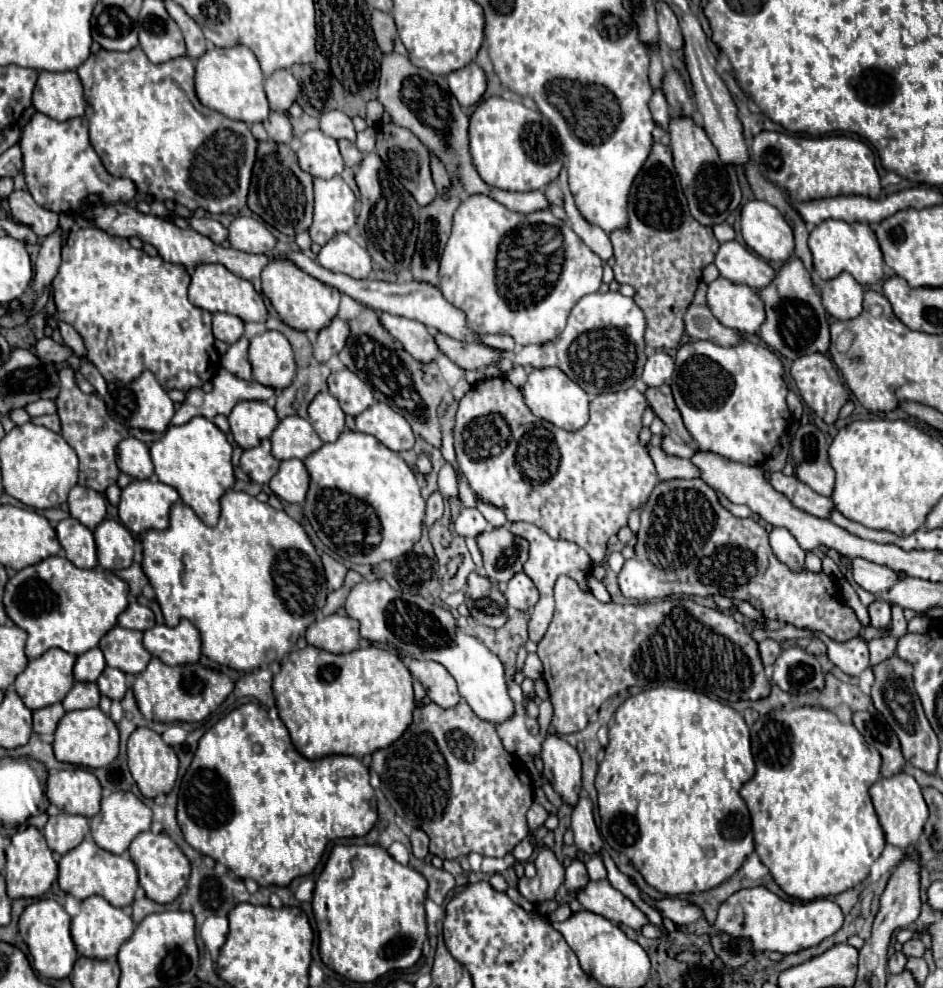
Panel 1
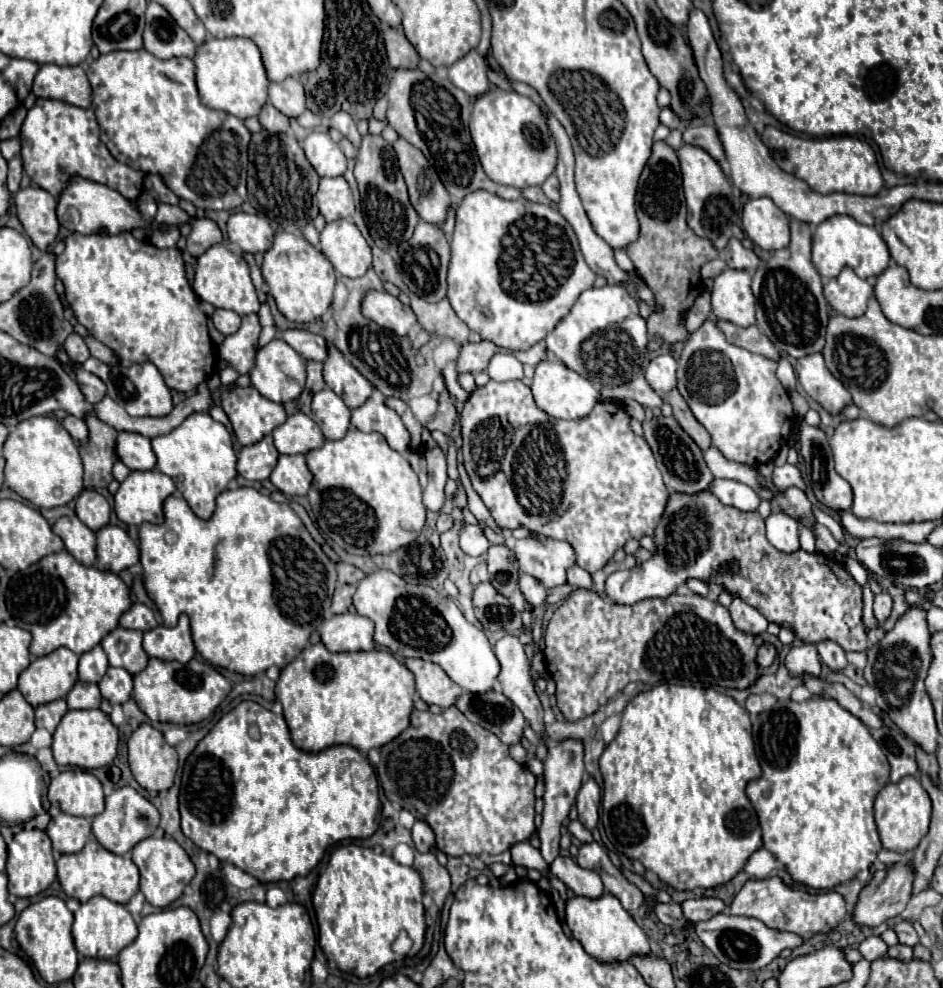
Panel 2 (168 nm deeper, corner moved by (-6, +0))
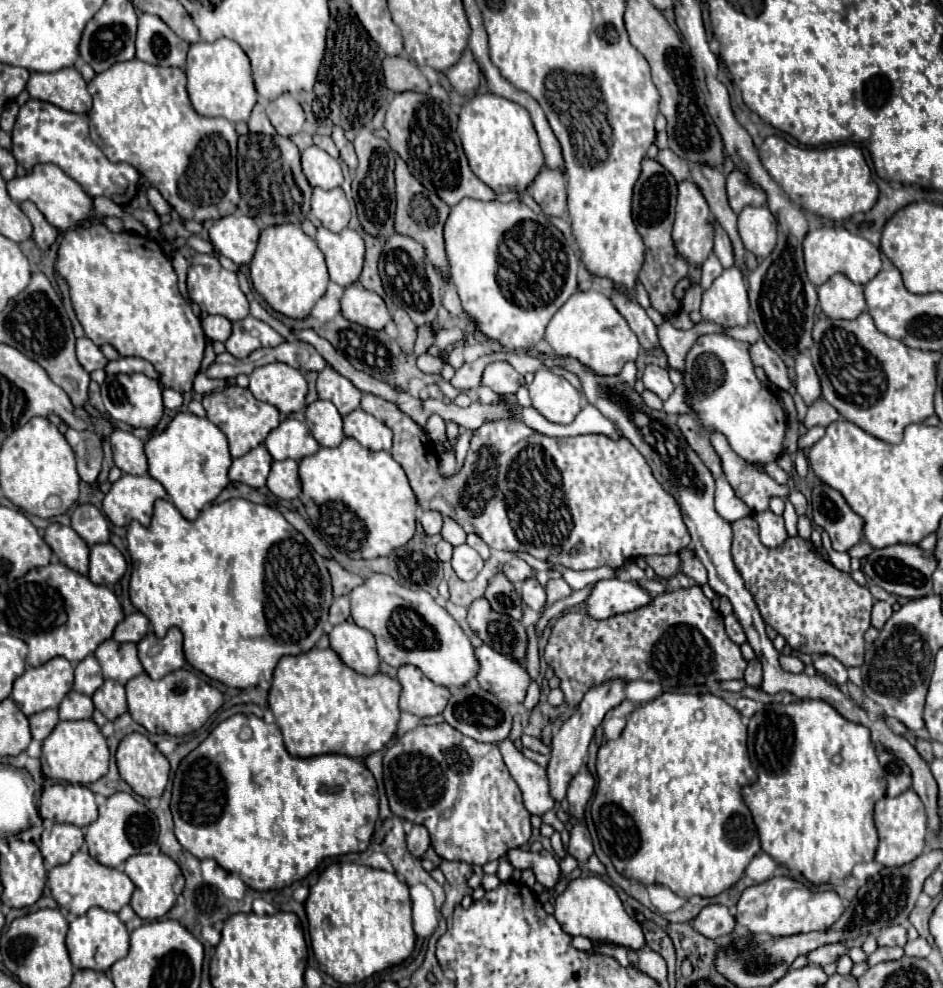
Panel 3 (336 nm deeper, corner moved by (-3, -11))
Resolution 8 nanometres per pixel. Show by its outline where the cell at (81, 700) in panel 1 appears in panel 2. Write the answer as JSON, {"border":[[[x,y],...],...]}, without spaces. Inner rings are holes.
{"border":[[[76,681],[66,695],[68,709],[94,709],[94,707],[100,707],[100,701],[102,697],[96,683]]]}

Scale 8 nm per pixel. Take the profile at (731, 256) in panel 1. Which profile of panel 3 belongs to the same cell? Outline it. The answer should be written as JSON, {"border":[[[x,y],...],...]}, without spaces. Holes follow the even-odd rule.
{"border":[[[715,222],[715,248],[713,248],[715,256],[719,258],[723,268],[731,268],[735,266],[735,254],[733,254],[733,244],[729,240],[729,236],[725,234],[725,230],[721,230],[721,226]]]}

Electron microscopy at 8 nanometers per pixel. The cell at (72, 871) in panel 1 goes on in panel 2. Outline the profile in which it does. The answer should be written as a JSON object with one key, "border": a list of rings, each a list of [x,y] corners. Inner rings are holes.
{"border":[[[96,839],[88,841],[80,853],[62,855],[56,861],[56,869],[58,869],[58,881],[64,889],[64,893],[68,897],[78,899],[80,903],[88,901],[94,895],[102,895],[116,903],[128,903],[130,897],[138,891],[140,875],[138,875],[138,867],[132,863],[132,859],[106,851]]]}

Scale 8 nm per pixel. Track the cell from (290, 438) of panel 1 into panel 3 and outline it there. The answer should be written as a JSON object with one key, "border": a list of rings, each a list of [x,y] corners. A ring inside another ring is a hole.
{"border":[[[291,418],[291,420],[283,420],[277,430],[271,430],[265,446],[269,450],[269,454],[273,456],[273,460],[303,460],[305,456],[313,456],[321,446],[317,444],[317,440],[311,436],[309,428]]]}

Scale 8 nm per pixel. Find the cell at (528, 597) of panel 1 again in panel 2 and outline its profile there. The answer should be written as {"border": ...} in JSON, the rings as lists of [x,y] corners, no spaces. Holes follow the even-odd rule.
{"border":[[[522,573],[518,587],[520,587],[520,591],[522,591],[524,597],[526,597],[526,601],[528,601],[532,607],[542,605],[544,599],[546,599],[546,595],[548,595],[548,589],[546,589],[536,577],[532,577],[532,575],[524,575],[524,573]]]}

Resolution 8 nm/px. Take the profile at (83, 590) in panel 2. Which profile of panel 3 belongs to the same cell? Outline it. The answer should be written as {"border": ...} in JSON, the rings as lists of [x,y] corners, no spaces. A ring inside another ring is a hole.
{"border":[[[61,562],[29,570],[23,578],[17,578],[9,586],[7,608],[3,610],[9,634],[21,638],[29,646],[27,662],[41,666],[55,656],[63,656],[77,664],[95,648],[113,636],[115,626],[125,618],[123,608],[107,586],[93,584],[87,576],[69,570]]]}

